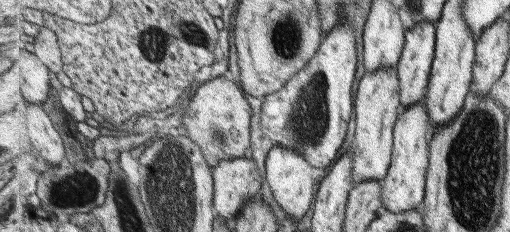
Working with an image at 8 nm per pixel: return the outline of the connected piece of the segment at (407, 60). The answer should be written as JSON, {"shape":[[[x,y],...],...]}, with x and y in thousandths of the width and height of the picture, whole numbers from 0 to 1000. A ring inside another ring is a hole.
{"shape":[[[831,91],[796,134],[794,224],[778,284],[788,478],[835,418],[843,315],[857,250],[857,99]]]}

